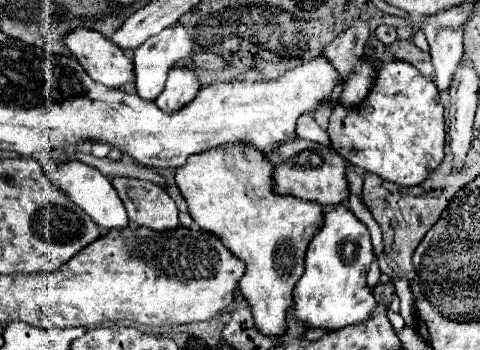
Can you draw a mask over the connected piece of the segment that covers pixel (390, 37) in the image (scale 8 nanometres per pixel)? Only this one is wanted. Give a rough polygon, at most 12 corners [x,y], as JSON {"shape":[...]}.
{"shape":[[379,26],[375,30],[383,44],[397,40],[393,26]]}

